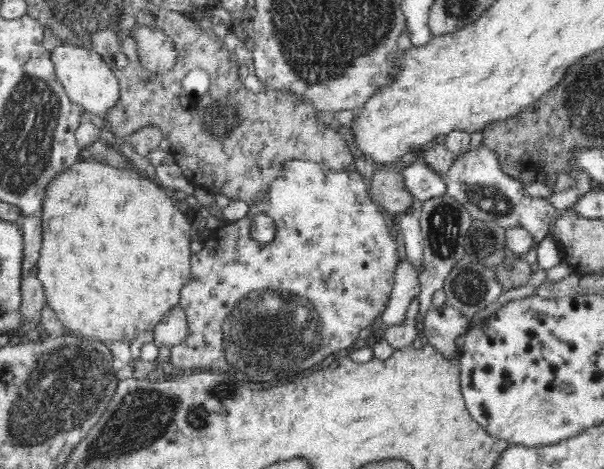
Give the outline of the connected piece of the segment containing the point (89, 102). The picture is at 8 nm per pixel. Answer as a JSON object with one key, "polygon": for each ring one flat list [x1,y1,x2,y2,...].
{"polygon":[[59,40,49,56,54,64,57,80,64,86,70,100,76,102,84,111,104,117,108,108,118,101,119,81,100,52,76,42]]}

